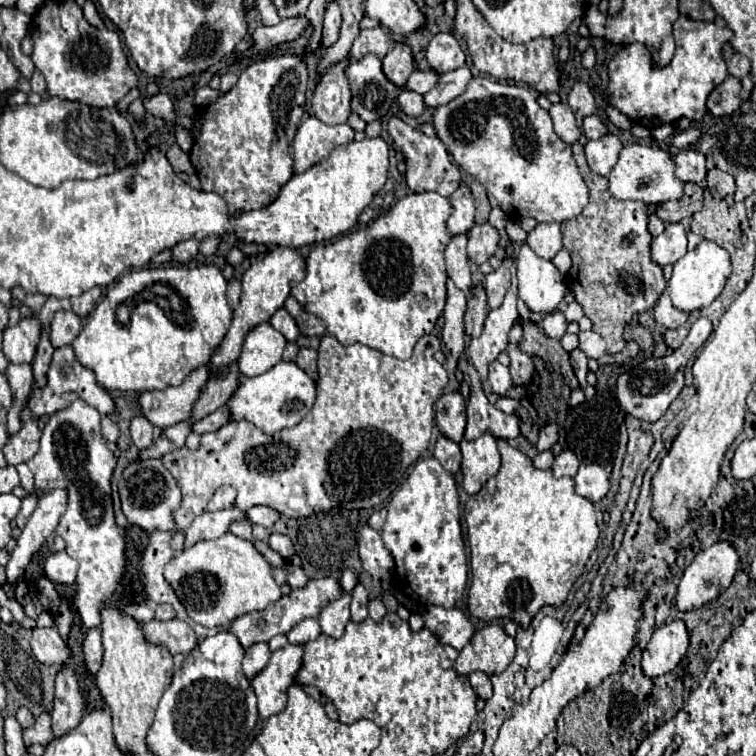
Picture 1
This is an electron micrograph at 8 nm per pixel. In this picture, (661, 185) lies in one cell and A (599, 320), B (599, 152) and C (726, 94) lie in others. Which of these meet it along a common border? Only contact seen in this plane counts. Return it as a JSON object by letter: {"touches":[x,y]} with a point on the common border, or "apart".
{"A":{"touches":[620,199]},"B":{"touches":[616,161]},"C":"apart"}

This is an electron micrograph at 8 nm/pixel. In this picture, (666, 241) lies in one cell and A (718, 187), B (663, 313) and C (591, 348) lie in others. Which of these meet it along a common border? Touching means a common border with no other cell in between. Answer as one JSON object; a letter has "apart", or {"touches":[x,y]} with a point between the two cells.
{"A":"apart","B":"apart","C":"apart"}

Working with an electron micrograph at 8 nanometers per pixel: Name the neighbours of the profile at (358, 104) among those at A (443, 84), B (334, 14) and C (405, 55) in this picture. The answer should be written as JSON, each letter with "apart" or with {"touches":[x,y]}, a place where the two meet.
{"A":"apart","B":"apart","C":{"touches":[388,78]}}

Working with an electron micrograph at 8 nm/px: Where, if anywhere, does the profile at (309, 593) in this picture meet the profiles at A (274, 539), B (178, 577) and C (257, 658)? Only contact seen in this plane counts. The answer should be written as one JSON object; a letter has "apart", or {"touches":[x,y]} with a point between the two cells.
{"A":"apart","B":{"touches":[252,611]},"C":{"touches":[256,642]}}

